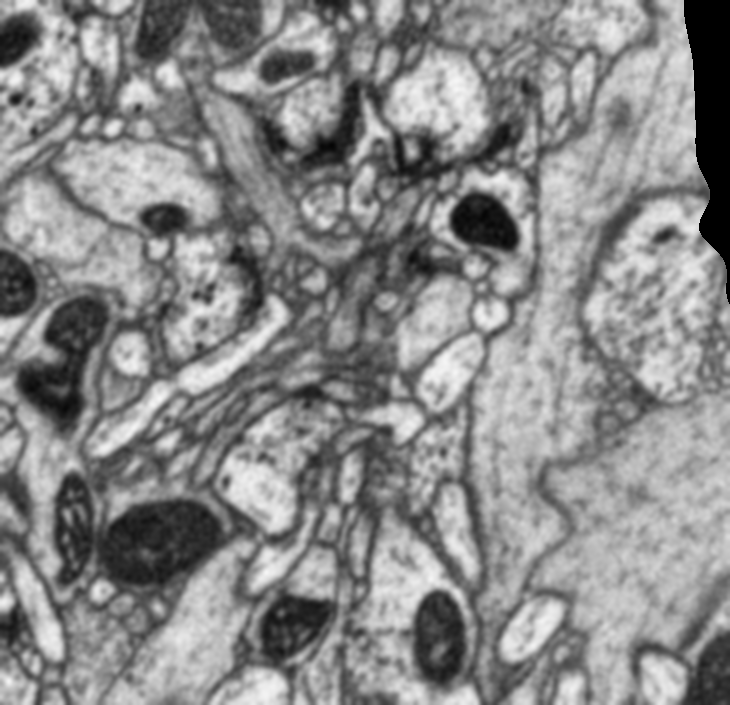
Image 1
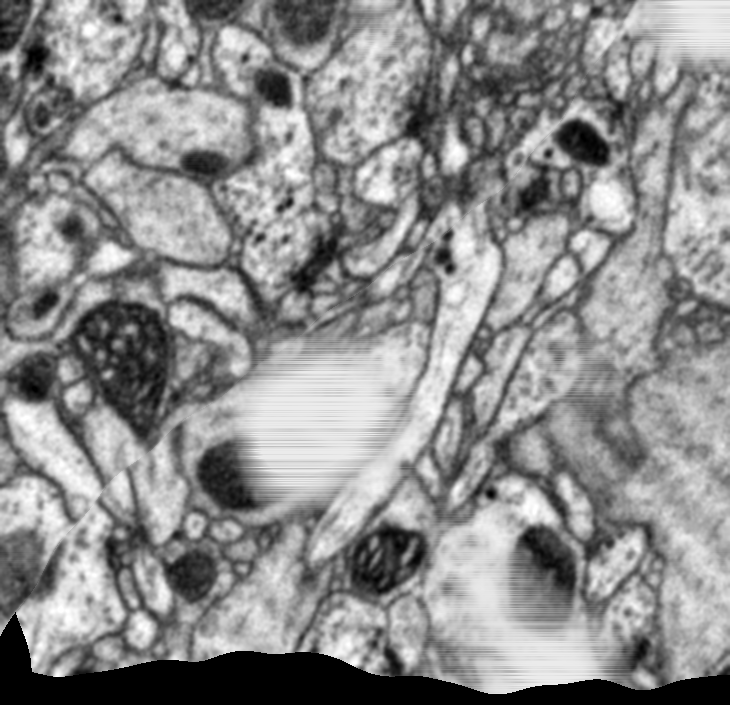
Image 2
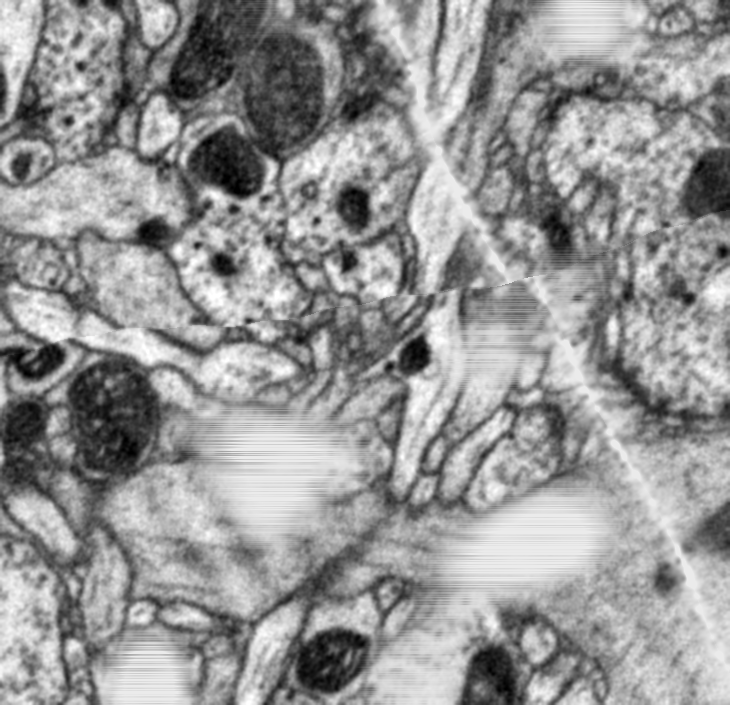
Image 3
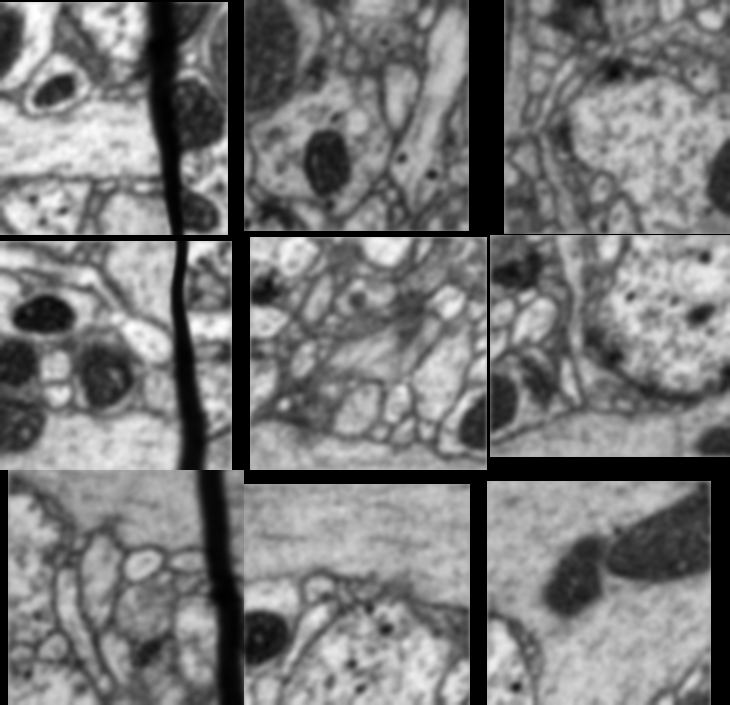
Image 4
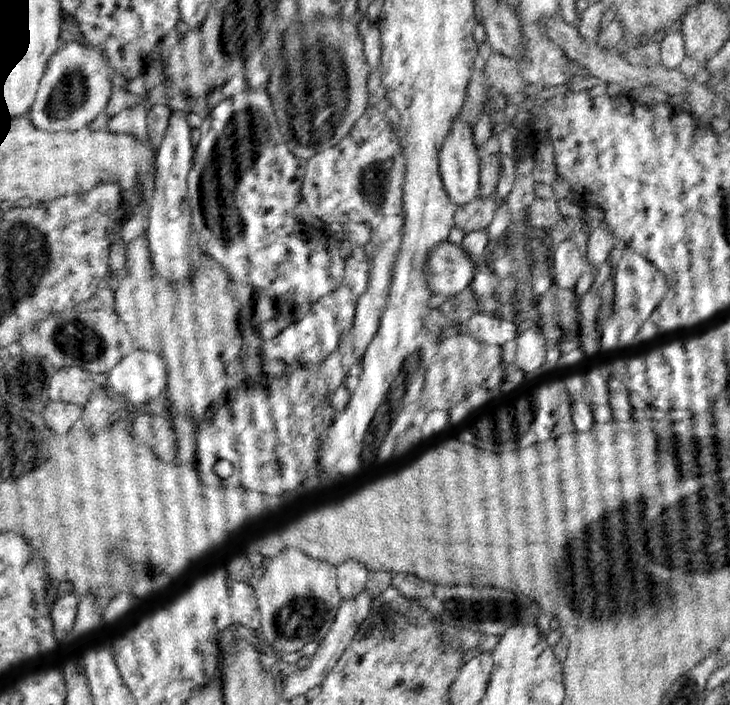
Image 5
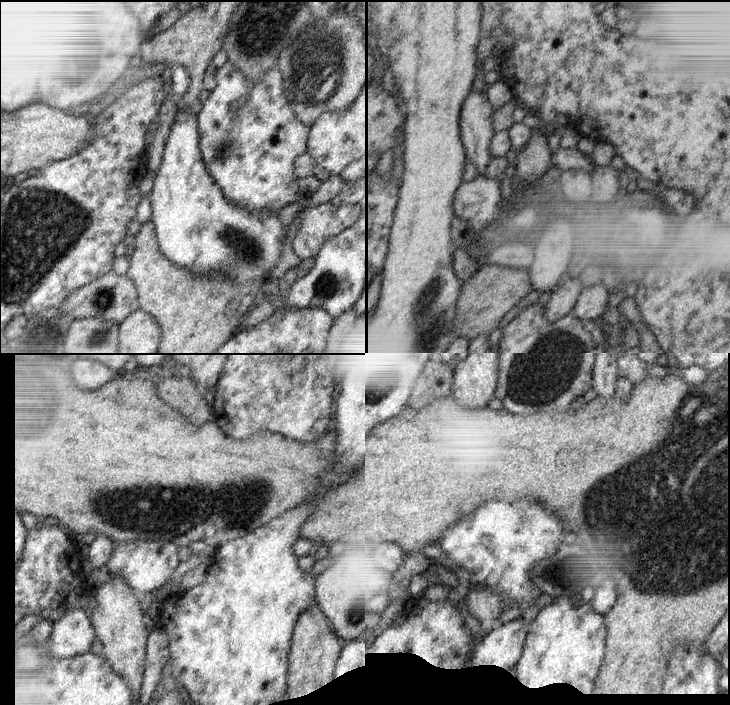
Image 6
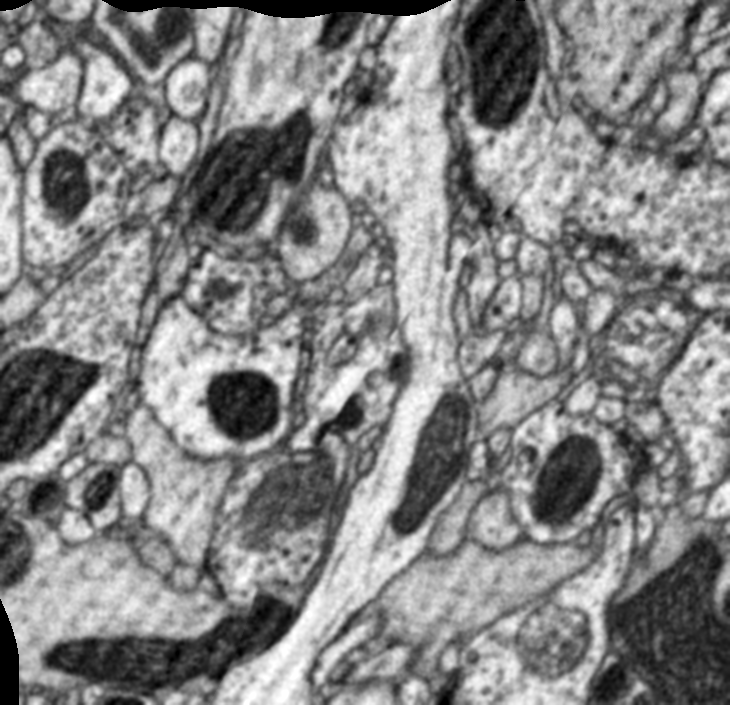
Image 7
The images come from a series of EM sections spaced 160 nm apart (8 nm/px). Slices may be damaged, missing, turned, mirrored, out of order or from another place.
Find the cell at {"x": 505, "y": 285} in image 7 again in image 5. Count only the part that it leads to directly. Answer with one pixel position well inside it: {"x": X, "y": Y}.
{"x": 449, "y": 272}

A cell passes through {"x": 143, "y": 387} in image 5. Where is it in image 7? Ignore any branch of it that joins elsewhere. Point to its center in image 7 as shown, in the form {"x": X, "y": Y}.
{"x": 136, "y": 492}

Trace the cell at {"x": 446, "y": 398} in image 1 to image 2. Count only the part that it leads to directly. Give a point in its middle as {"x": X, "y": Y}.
{"x": 566, "y": 273}

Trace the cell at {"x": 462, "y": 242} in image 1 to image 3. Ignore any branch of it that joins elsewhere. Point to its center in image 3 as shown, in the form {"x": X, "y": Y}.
{"x": 573, "y": 295}

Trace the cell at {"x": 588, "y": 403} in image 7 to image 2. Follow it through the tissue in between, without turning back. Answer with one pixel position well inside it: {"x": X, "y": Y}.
{"x": 500, "y": 362}

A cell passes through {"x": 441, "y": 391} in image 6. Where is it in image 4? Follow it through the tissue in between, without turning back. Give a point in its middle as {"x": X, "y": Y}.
{"x": 358, "y": 412}

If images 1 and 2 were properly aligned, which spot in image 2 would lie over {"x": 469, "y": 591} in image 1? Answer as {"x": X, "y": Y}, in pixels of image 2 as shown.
{"x": 568, "y": 516}

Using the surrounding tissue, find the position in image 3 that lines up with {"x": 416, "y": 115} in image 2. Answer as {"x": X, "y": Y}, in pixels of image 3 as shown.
{"x": 395, "y": 198}

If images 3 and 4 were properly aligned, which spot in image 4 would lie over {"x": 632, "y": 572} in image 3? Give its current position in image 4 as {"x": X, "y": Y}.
{"x": 581, "y": 552}

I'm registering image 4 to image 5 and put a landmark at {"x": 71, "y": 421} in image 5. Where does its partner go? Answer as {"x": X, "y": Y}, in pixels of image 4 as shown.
{"x": 62, "y": 395}

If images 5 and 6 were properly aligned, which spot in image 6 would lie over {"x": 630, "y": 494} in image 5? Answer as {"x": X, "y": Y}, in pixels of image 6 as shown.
{"x": 671, "y": 446}

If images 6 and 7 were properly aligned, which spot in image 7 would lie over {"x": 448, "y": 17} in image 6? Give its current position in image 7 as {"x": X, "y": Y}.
{"x": 426, "y": 154}

